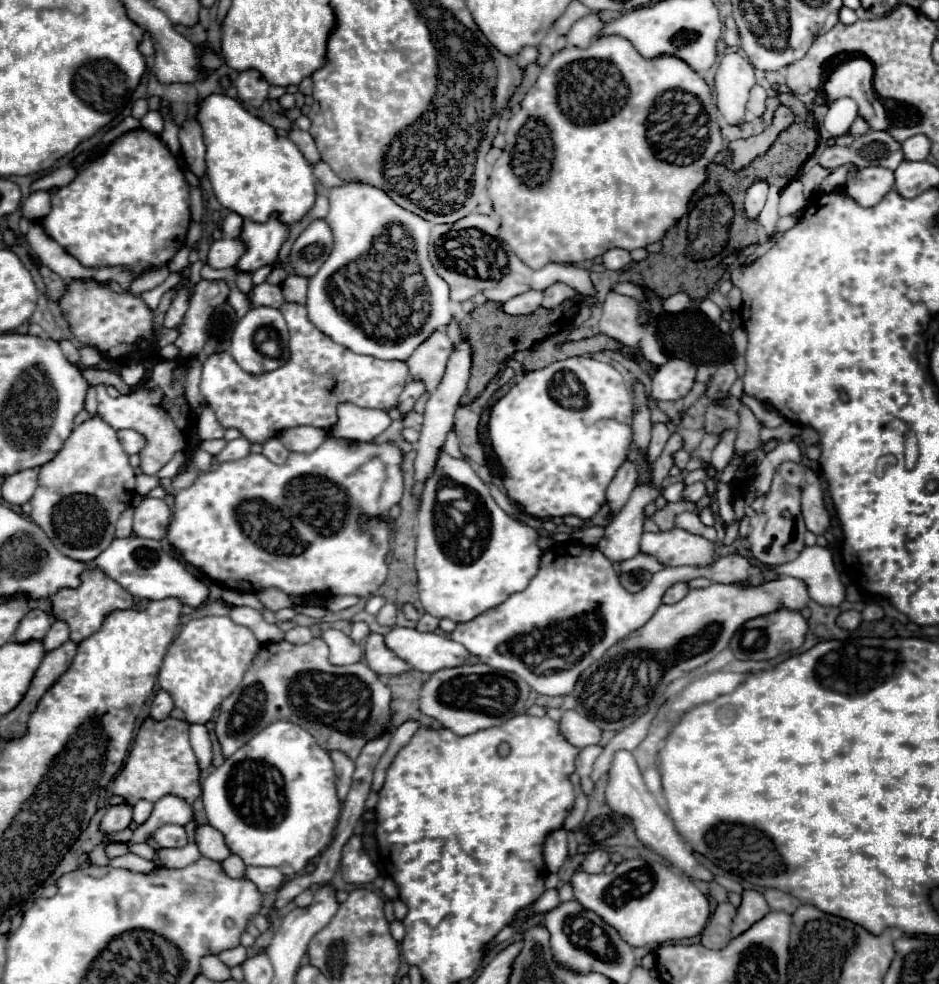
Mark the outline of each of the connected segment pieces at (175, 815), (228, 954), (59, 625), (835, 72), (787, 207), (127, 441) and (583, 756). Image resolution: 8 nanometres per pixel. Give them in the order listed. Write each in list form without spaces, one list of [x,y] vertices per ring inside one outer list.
[[[163,796],[151,814],[151,818],[133,830],[131,842],[145,842],[161,824],[179,824],[185,826],[193,818],[193,806],[177,796]]]
[[[237,946],[237,948],[231,948],[231,950],[223,950],[223,952],[219,954],[219,960],[225,962],[229,968],[233,968],[233,966],[243,966],[245,958],[247,958],[247,950],[245,950],[243,946]]]
[[[55,620],[53,626],[49,628],[49,632],[45,634],[43,644],[45,644],[45,650],[49,652],[67,640],[69,640],[69,626],[65,626],[65,622],[61,622],[61,620]]]
[[[847,56],[847,58],[829,60],[825,64],[825,80],[823,80],[821,90],[823,90],[827,104],[831,104],[839,98],[845,98],[845,96],[855,100],[859,106],[859,116],[865,118],[873,130],[887,130],[889,128],[889,120],[885,116],[885,110],[873,92],[873,64],[865,56]]]
[[[793,180],[781,194],[779,202],[779,216],[793,216],[795,212],[803,210],[807,200],[799,200],[803,194],[803,184],[799,180]]]
[[[119,430],[117,436],[127,454],[139,454],[145,448],[145,436],[137,434],[135,430]]]
[[[587,746],[583,748],[577,758],[575,758],[575,766],[577,766],[577,774],[581,776],[581,784],[583,784],[583,792],[591,794],[593,790],[593,780],[591,780],[591,768],[595,758],[601,754],[599,746]]]

